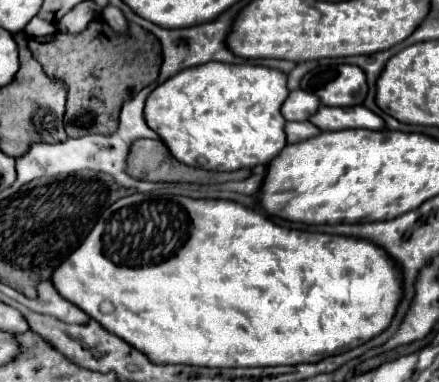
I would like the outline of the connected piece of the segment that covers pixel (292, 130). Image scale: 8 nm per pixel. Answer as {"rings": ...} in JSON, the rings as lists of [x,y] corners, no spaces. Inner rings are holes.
{"rings":[[[288,122],[286,124],[286,140],[288,140],[288,144],[308,140],[312,136],[318,136],[320,132],[322,130],[318,130],[312,122]]]}

